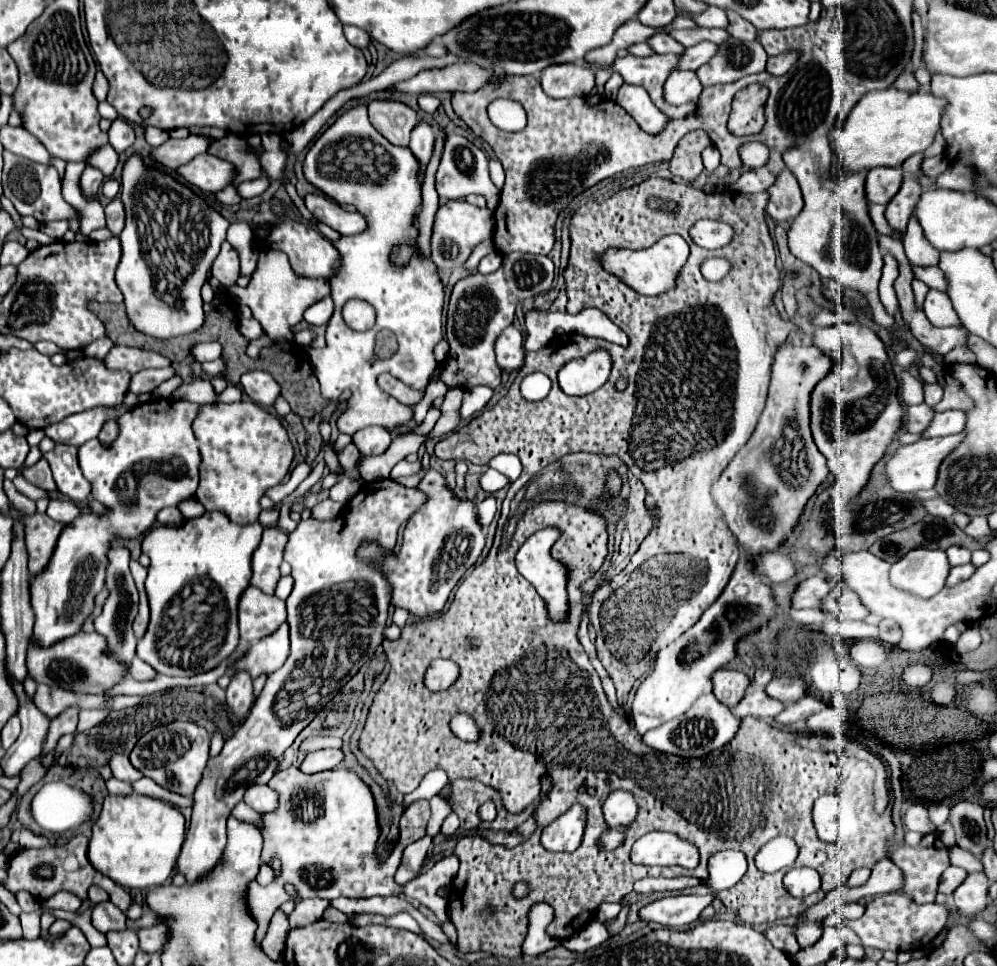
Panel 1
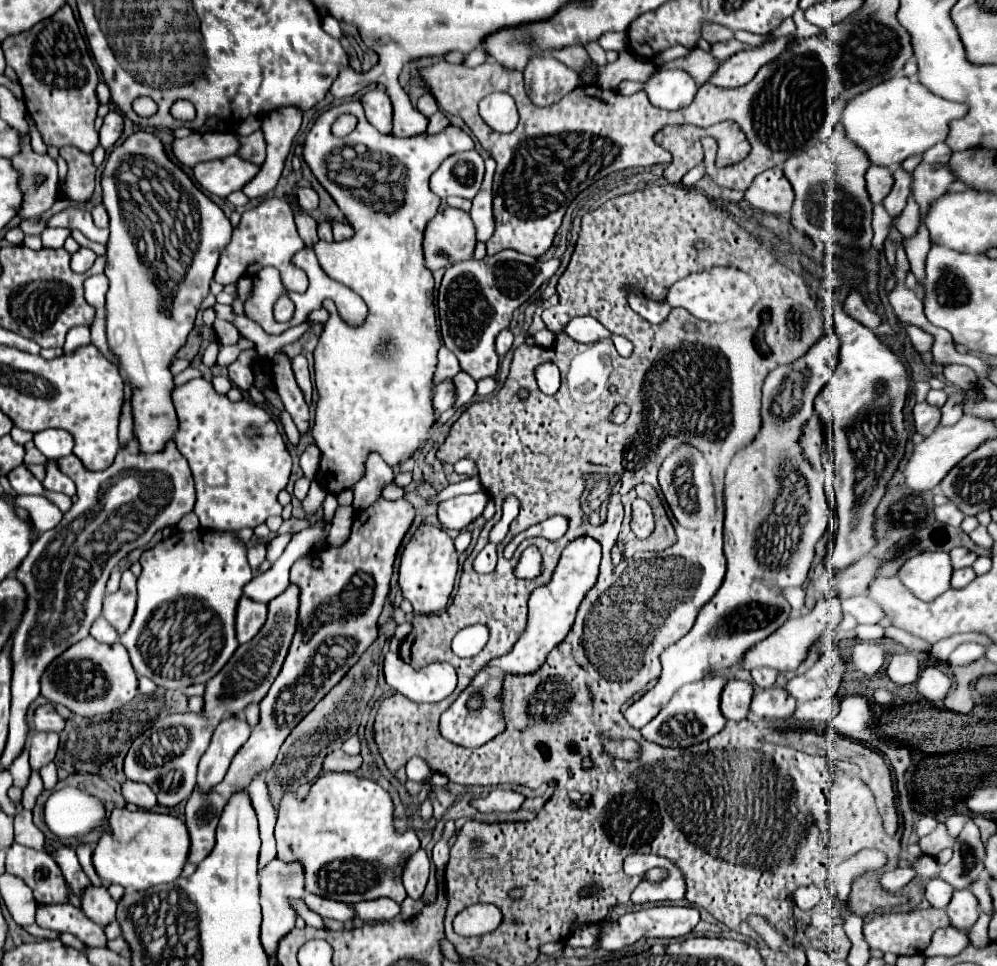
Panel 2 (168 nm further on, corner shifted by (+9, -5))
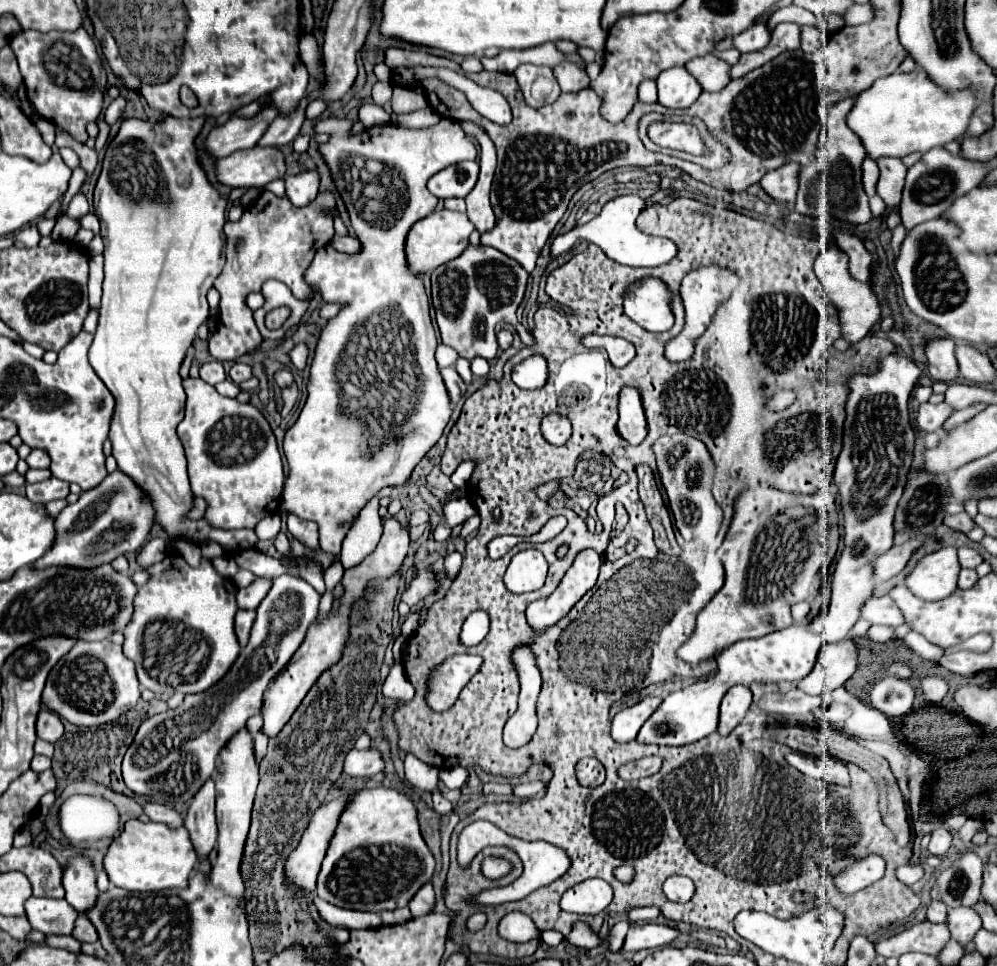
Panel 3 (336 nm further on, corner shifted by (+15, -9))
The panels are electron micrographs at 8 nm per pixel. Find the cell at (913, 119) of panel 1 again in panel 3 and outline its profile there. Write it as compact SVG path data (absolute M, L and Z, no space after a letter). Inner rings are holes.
M915 68L907 74L895 72L889 78L879 78L871 88L857 94L855 106L847 116L847 124L857 132L873 160L881 156L903 158L911 152L929 152L935 146L959 140L967 132L975 108L975 88L947 92L925 76L925 70Z

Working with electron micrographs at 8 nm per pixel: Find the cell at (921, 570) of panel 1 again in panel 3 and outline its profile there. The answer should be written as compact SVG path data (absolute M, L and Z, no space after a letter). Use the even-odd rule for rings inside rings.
M941 548L925 556L905 578L909 590L923 600L943 600L957 590L959 558L955 548Z

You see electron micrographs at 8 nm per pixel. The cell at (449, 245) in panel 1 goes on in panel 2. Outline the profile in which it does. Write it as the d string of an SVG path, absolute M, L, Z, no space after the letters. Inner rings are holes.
M443 208L425 228L425 266L435 272L473 256L475 228L471 216L457 208Z

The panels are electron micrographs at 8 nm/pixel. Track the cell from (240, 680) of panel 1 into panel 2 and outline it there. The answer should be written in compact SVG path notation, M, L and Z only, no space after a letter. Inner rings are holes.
M229 714L219 722L211 738L211 744L199 762L199 774L197 774L199 788L209 790L223 780L231 758L247 742L249 732L251 726L243 716L235 718L235 714Z

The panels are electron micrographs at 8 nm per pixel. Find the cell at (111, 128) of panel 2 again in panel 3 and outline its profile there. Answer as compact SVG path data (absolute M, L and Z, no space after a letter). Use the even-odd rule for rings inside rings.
M117 96L117 98L107 106L107 110L105 110L105 122L107 122L107 124L113 124L115 120L119 120L121 114L123 114L123 110L125 110L125 104L127 104L127 100L125 100L123 96Z

